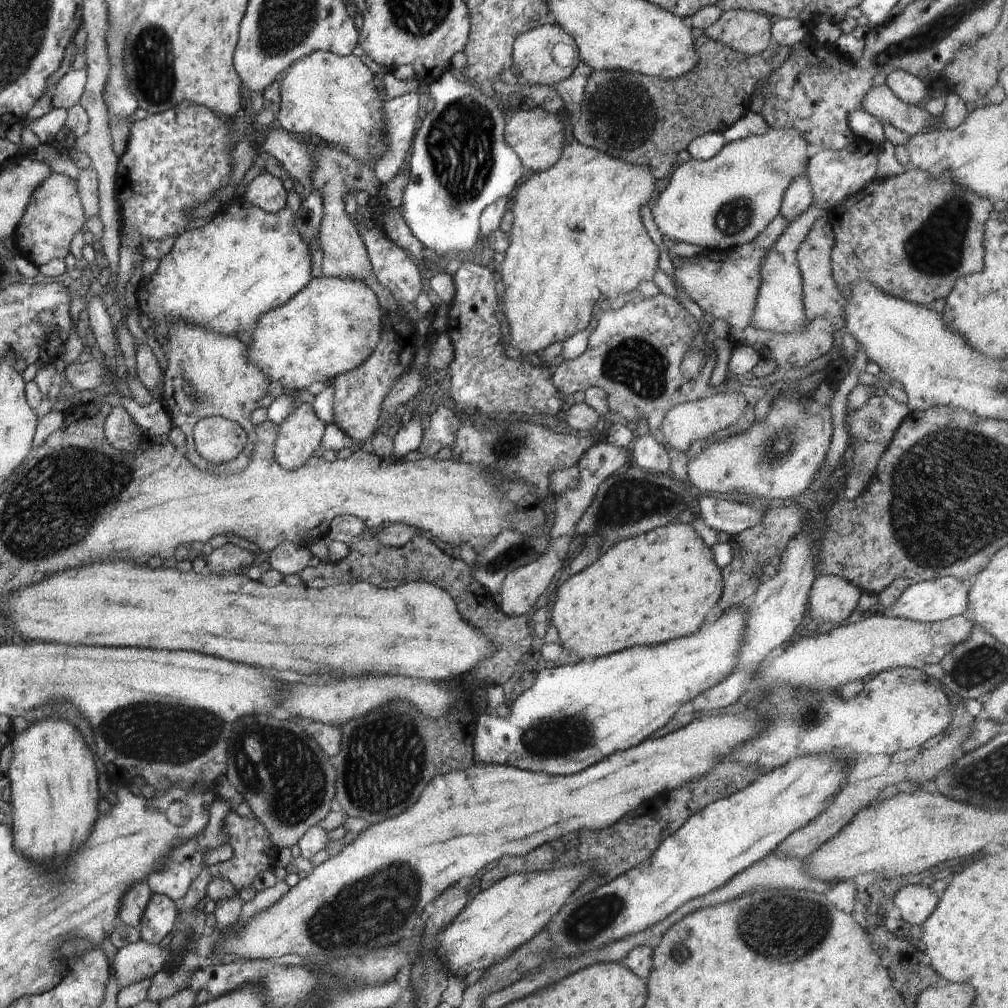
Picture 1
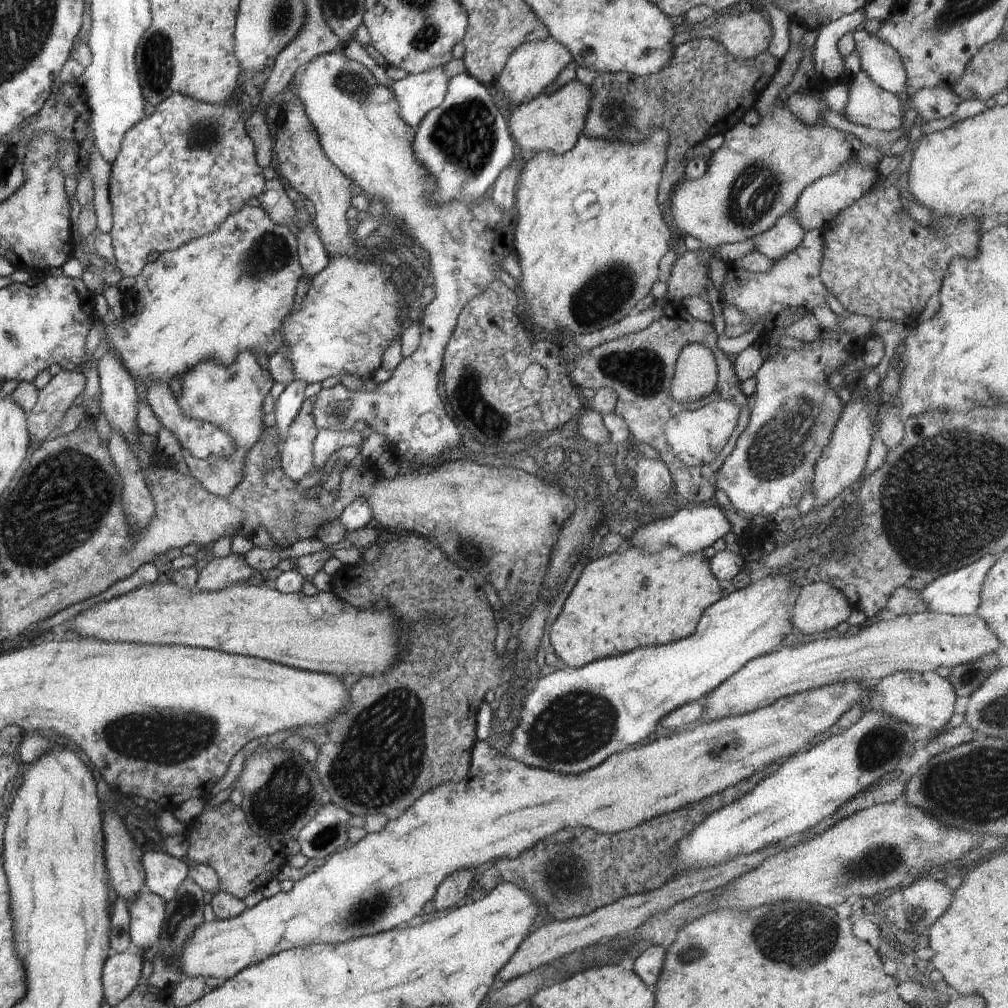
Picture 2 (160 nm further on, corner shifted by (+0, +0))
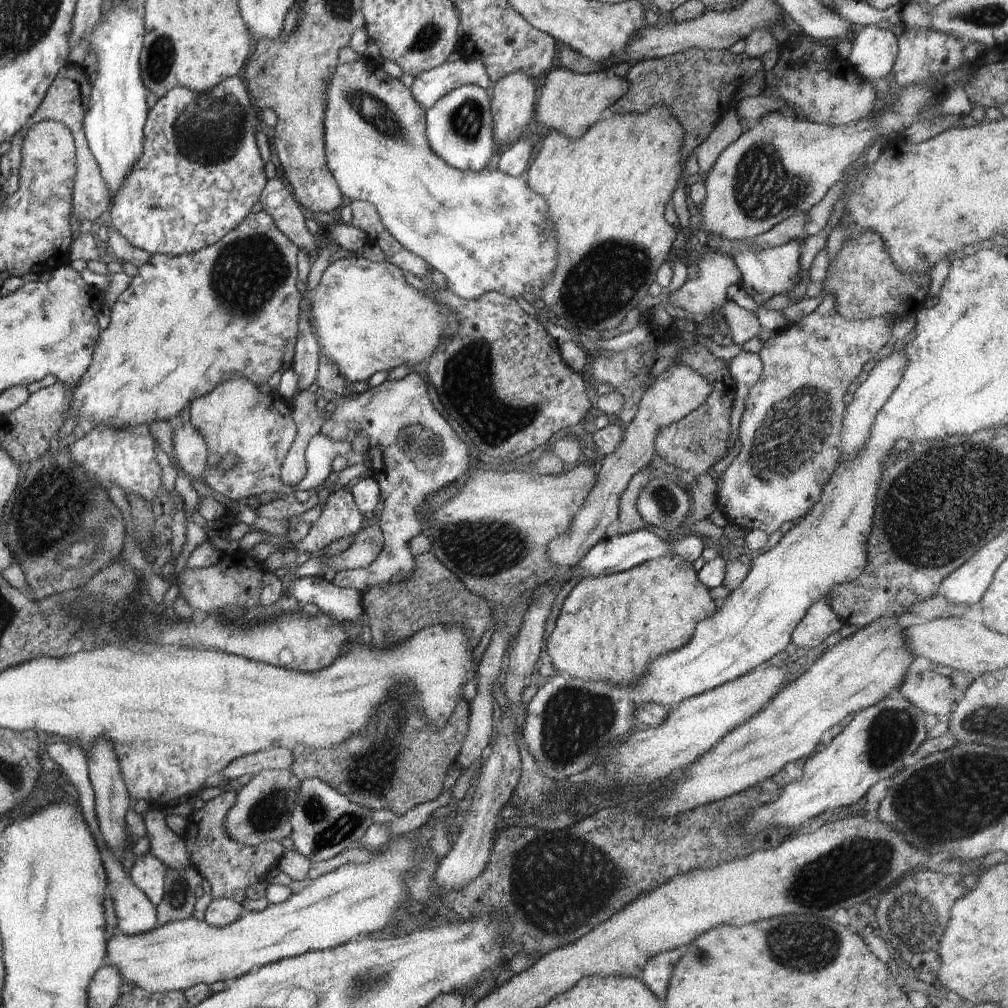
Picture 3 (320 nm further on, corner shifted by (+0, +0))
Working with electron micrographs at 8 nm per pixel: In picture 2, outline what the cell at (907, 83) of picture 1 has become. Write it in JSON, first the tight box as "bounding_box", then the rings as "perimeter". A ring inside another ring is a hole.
{"bounding_box":[852,27,909,96],"perimeter":[[[858,27],[852,34],[855,50],[860,57],[861,70],[880,88],[898,96],[909,90],[907,72],[899,54],[876,34]]]}

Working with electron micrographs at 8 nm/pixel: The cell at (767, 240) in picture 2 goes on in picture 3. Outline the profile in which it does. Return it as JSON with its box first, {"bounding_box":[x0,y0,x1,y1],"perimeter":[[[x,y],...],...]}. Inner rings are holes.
{"bounding_box":[732,241,800,306],"perimeter":[[[790,241],[776,248],[762,249],[757,253],[751,249],[743,249],[734,253],[732,258],[740,271],[740,286],[746,290],[746,294],[759,306],[767,304],[772,296],[778,296],[781,292],[788,292],[799,282],[800,269],[800,241]]]}

